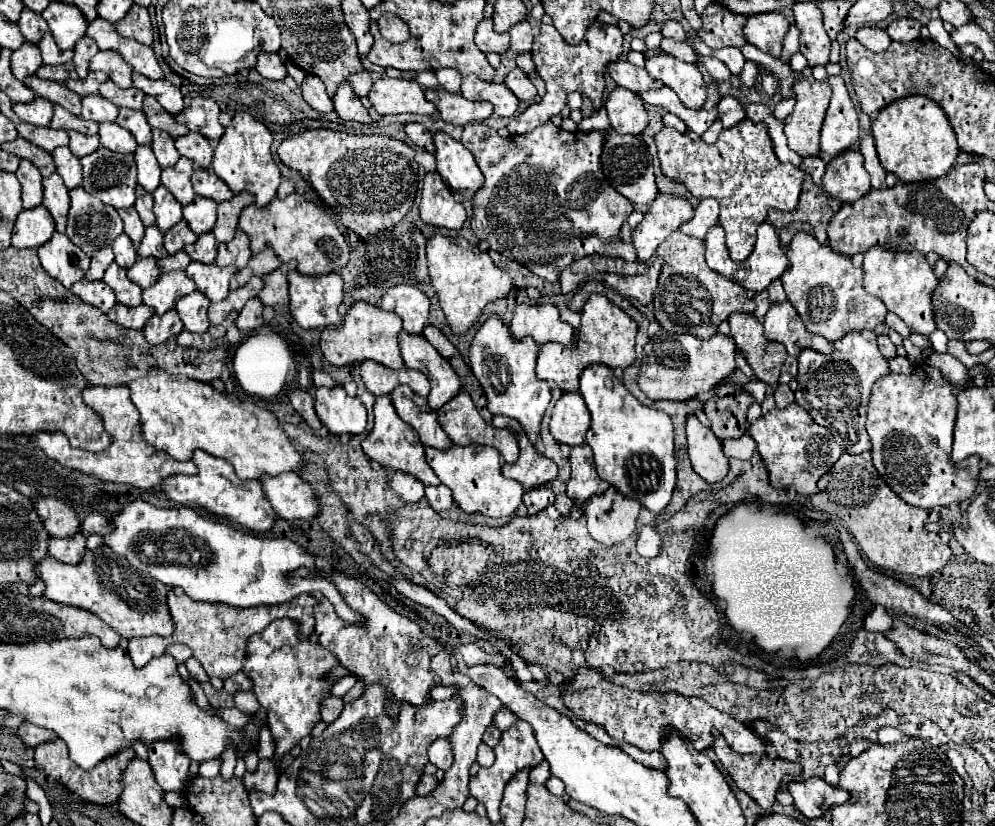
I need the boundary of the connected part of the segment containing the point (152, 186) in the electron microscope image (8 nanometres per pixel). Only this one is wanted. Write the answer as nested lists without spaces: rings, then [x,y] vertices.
[[[138,146],[134,152],[136,168],[138,168],[138,184],[146,192],[154,192],[160,186],[160,164],[154,158],[154,152],[150,146]]]

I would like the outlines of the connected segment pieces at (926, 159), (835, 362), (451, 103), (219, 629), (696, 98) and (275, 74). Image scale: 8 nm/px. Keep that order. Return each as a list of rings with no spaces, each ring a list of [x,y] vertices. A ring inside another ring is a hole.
[[[910,96],[880,110],[872,122],[872,134],[882,168],[896,174],[902,182],[936,180],[948,174],[960,154],[960,148],[956,144],[954,130],[946,120],[948,118],[940,106],[924,96]]]
[[[874,330],[852,332],[834,342],[832,354],[820,354],[816,350],[802,350],[798,356],[798,390],[796,402],[808,410],[812,420],[832,432],[836,442],[840,442],[848,454],[862,454],[872,448],[866,434],[866,408],[872,384],[890,374],[888,360],[880,354]]]
[[[428,88],[426,98],[436,106],[444,122],[450,122],[456,126],[466,126],[476,120],[486,120],[494,112],[492,104],[488,102],[470,102],[462,94],[450,94],[444,88],[438,88],[438,90]]]
[[[172,588],[168,592],[168,606],[170,606],[170,614],[176,622],[176,632],[172,636],[168,636],[168,638],[162,638],[162,636],[132,638],[128,644],[128,654],[138,668],[146,666],[152,658],[164,654],[166,646],[178,642],[178,644],[186,644],[188,648],[192,648],[194,658],[202,664],[202,668],[206,670],[208,676],[216,676],[216,678],[224,680],[242,670],[248,638],[252,634],[258,634],[260,630],[264,630],[272,620],[290,618],[290,620],[298,622],[302,626],[302,638],[308,638],[314,632],[312,608],[316,606],[316,598],[312,594],[300,594],[294,600],[284,602],[280,606],[254,606],[250,610],[238,610],[232,606],[224,606],[220,602],[218,604],[194,602],[184,594],[184,590]]]
[[[650,56],[646,58],[646,70],[672,88],[686,108],[700,110],[704,106],[706,84],[696,64],[686,64],[674,56]]]
[[[260,54],[256,70],[268,80],[284,80],[288,76],[286,66],[278,54]]]

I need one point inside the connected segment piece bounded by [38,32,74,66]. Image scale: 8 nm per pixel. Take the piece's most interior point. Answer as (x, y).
(51, 54)

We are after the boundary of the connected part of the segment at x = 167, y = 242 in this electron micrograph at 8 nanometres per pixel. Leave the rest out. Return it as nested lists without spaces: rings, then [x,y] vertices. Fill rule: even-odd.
[[[180,220],[176,226],[172,226],[168,232],[164,232],[164,248],[168,254],[176,254],[184,246],[196,242],[196,234],[188,228],[186,220]]]

